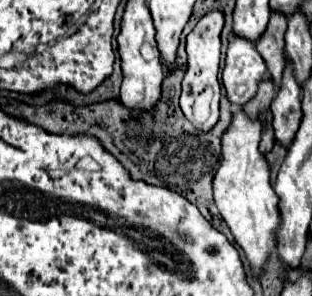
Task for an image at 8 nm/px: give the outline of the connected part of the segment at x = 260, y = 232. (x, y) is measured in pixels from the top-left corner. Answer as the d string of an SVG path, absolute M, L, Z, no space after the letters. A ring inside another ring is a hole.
M243 111L233 113L231 127L221 139L223 161L213 181L215 205L231 229L235 241L247 255L247 261L253 267L255 277L261 277L261 269L267 263L271 251L275 251L275 231L281 223L281 215L277 209L277 195L269 181L269 165L265 155L259 151L261 125L251 121Z

